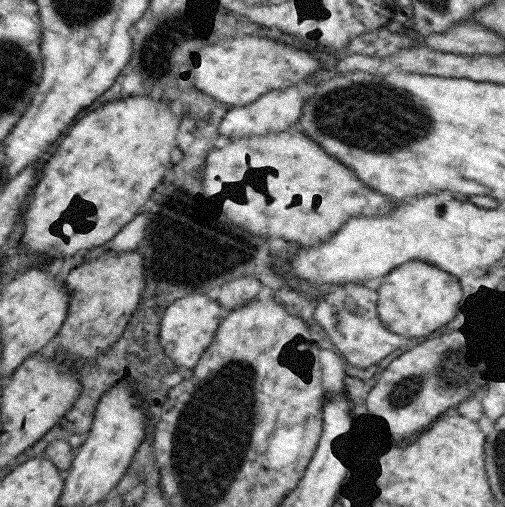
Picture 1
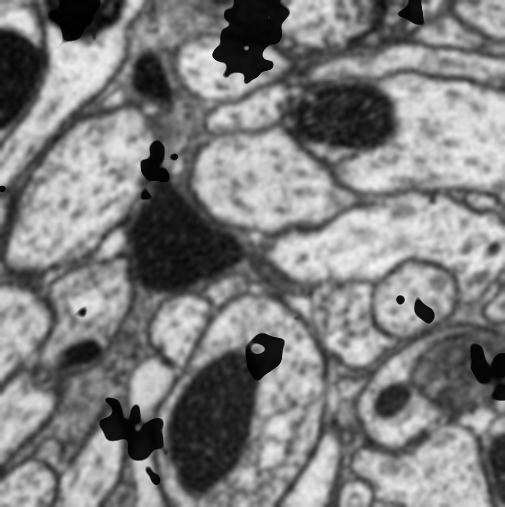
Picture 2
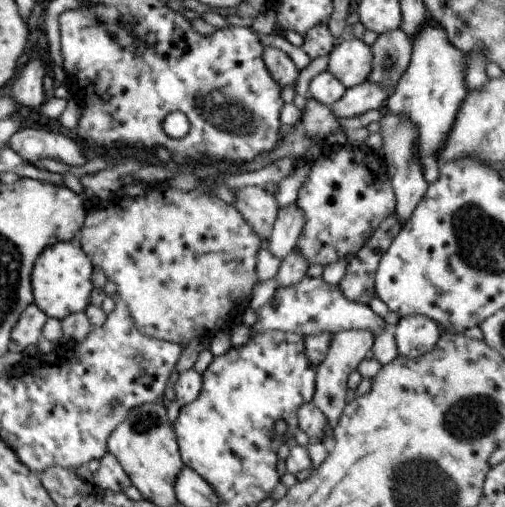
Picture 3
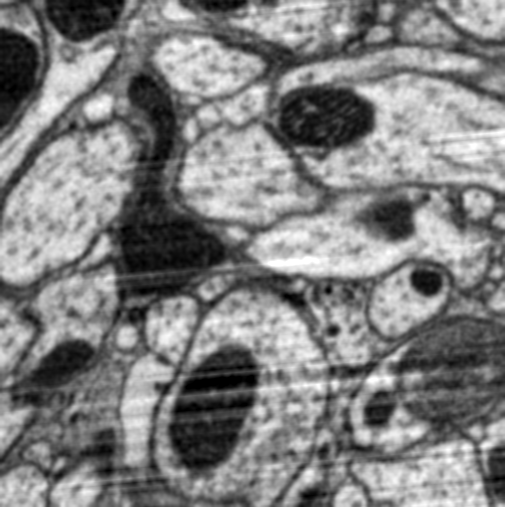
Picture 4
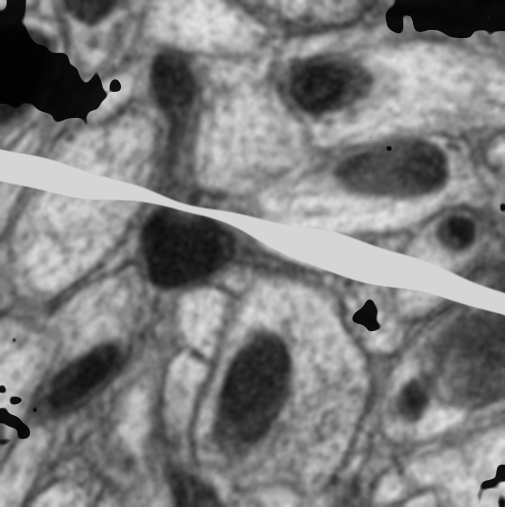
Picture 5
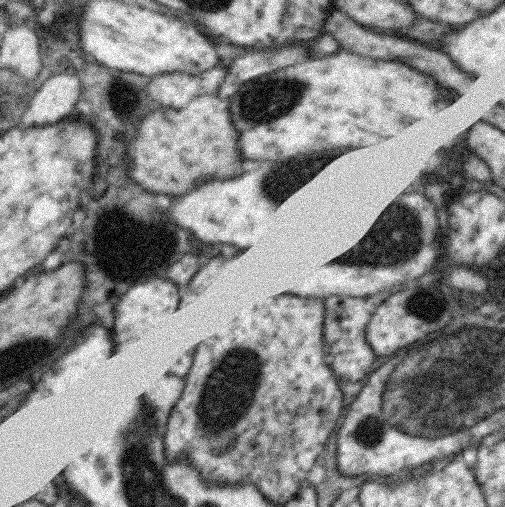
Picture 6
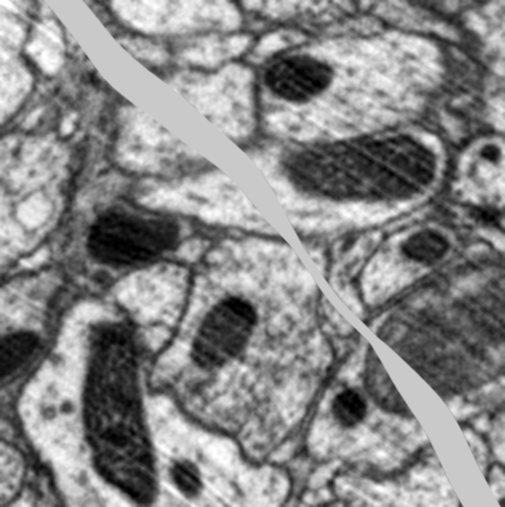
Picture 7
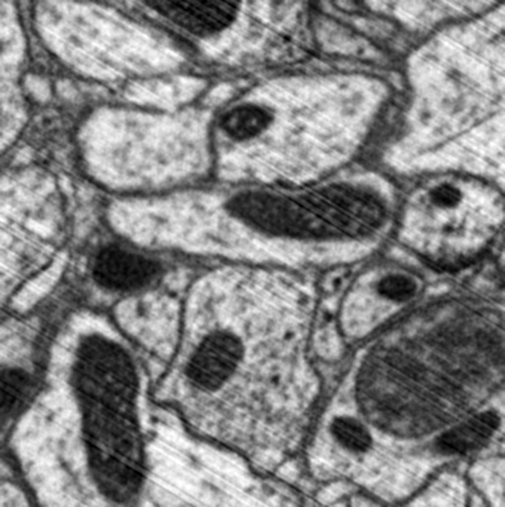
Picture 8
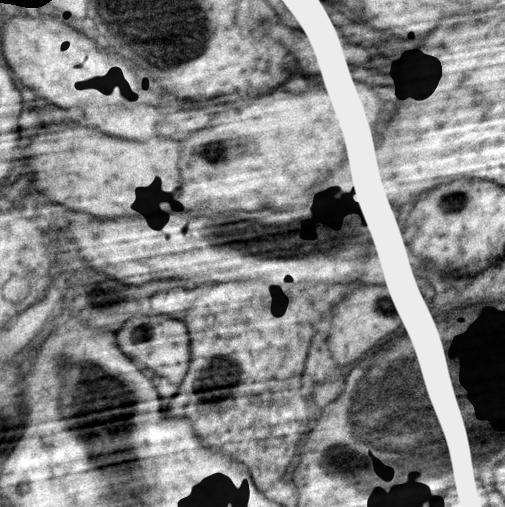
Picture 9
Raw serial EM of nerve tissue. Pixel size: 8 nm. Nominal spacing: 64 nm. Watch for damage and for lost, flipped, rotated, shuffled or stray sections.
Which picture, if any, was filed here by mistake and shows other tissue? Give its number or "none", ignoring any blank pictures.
3

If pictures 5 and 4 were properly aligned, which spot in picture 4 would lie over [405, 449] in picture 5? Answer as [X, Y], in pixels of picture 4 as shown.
[361, 463]

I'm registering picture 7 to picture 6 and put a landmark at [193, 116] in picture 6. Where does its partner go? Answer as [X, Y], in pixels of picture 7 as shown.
[233, 85]

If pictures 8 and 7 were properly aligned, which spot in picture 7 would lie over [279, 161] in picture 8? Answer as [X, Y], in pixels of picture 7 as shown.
[308, 117]

